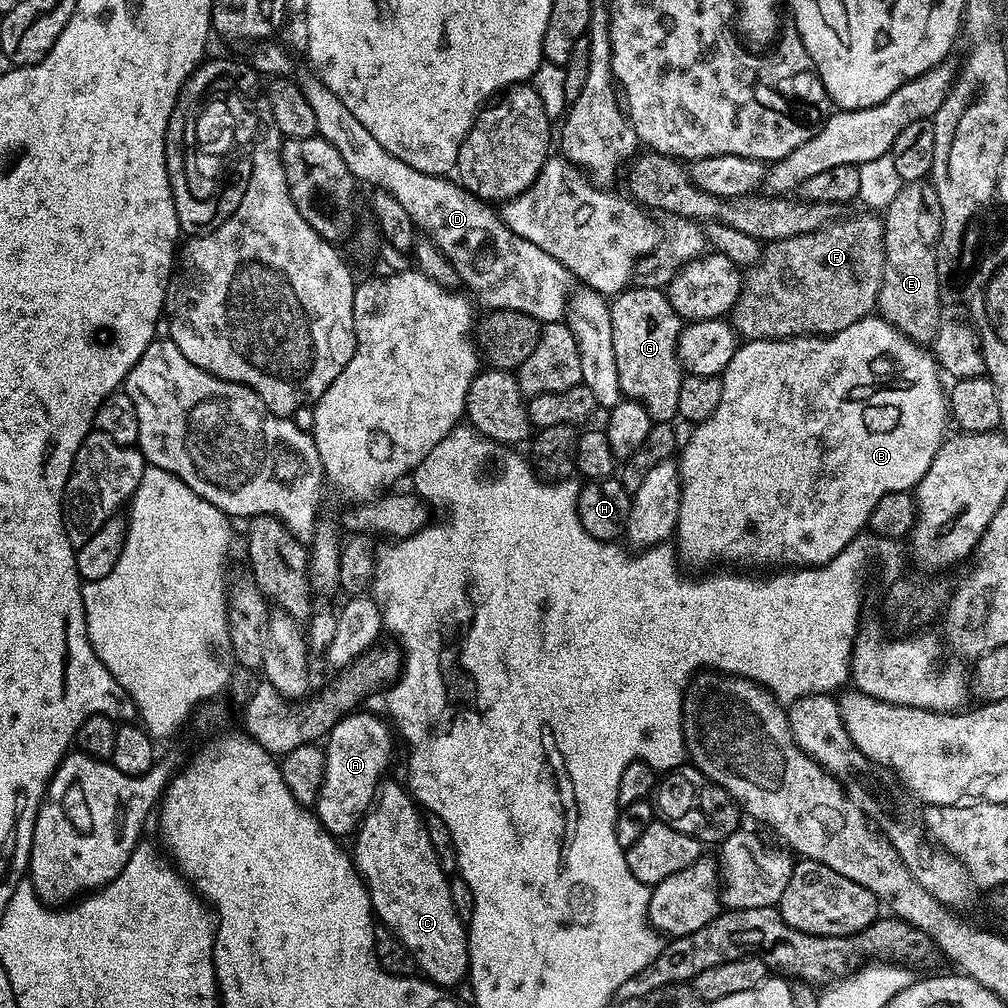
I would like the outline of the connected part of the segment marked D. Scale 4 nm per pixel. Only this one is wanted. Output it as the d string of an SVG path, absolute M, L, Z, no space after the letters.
M301 79L298 85L302 94L306 94L306 102L310 102L310 110L314 110L318 135L342 154L342 162L346 162L350 174L357 181L364 183L365 180L373 189L381 188L398 198L415 227L450 258L454 270L458 270L461 285L465 289L473 288L475 299L480 299L485 309L521 311L542 325L565 319L568 298L574 291L574 277L558 258L550 258L550 254L538 250L534 242L512 235L499 215L488 209L491 207L464 191L455 179L422 174L422 170L414 170L414 166L406 166L406 162L394 158L394 154L379 144L374 134L342 106L342 98L322 81Z

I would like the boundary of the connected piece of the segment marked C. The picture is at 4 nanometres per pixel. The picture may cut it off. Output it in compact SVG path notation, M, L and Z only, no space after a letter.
M381 783L372 807L364 813L354 833L356 845L350 848L352 863L368 886L375 919L404 943L406 950L410 950L415 958L417 969L427 979L441 986L452 986L448 984L463 981L468 975L468 929L465 921L460 920L454 910L449 877L435 856L425 817L412 799L409 789L403 783L400 784Z

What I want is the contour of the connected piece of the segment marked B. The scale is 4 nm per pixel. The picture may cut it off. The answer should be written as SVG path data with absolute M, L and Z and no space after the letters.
M873 314L873 315L871 315L871 316L864 316L864 317L863 317L863 318L862 318L862 319L861 319L861 320L859 320L859 321L858 321L858 322L854 322L854 326L846 326L846 330L842 330L842 331L841 331L841 332L835 332L835 333L834 333L834 335L833 335L833 336L795 336L795 337L794 337L794 338L793 338L793 339L792 339L792 340L749 340L749 341L747 341L747 342L744 342L744 343L741 343L741 344L740 344L740 345L739 345L739 347L737 347L737 349L736 349L736 353L735 353L735 354L734 354L734 358L730 358L730 366L729 366L729 367L728 367L728 369L727 369L727 370L726 370L726 371L725 371L725 372L723 372L723 373L722 373L722 379L723 379L723 381L724 381L724 385L723 385L723 386L722 386L722 402L718 402L718 410L714 410L714 414L710 414L710 418L706 418L706 422L702 422L702 423L701 423L701 424L697 424L697 425L695 425L695 427L693 427L693 428L692 428L692 429L691 429L691 431L689 431L689 432L692 432L692 433L690 433L690 434L689 434L689 436L688 436L688 441L686 441L686 442L685 442L685 444L684 444L684 441L683 441L683 444L682 444L682 447L681 447L681 448L680 448L680 449L679 449L679 452L678 452L678 463L679 463L679 466L680 466L680 509L679 509L679 510L678 510L678 522L677 522L677 523L676 523L676 531L675 531L675 533L674 533L674 547L675 547L675 549L676 549L676 551L677 551L677 553L678 553L678 556L679 556L679 559L680 559L680 560L681 560L681 561L683 561L683 563L684 563L684 564L685 564L685 565L688 565L688 564L712 564L712 565L708 565L708 566L716 566L716 565L719 565L719 564L716 564L716 563L718 563L718 562L719 562L719 560L721 560L721 562L722 562L722 563L724 563L724 564L721 564L721 565L724 565L724 566L740 566L740 565L736 565L736 564L776 564L776 565L772 565L772 566L791 566L791 567L792 567L792 568L816 568L816 567L817 567L817 566L819 566L819 564L825 564L825 563L826 563L826 562L830 562L830 558L834 558L834 554L838 554L838 553L839 553L839 552L840 552L840 551L842 551L842 550L843 550L843 548L845 548L845 547L846 547L846 546L847 546L847 544L849 544L849 542L851 542L851 540L853 540L853 539L854 539L854 538L855 538L855 536L858 536L858 535L860 535L860 533L861 533L861 532L863 532L863 531L865 531L865 529L867 529L867 527L868 527L868 519L869 519L869 518L870 518L870 510L874 510L874 505L876 505L876 503L878 503L878 502L879 502L879 501L880 501L880 500L881 500L881 499L882 499L882 498L883 498L883 497L884 497L884 495L885 495L885 494L894 494L894 493L895 493L895 492L912 492L912 491L913 491L913 489L915 489L915 487L916 487L916 485L917 485L917 484L919 484L919 483L920 483L920 479L921 479L921 478L922 478L922 477L923 477L923 476L924 476L924 475L925 475L925 474L926 474L926 470L930 470L930 462L934 462L934 454L938 454L938 450L939 450L939 449L940 449L940 446L941 446L941 444L943 444L943 443L944 443L944 441L945 441L945 439L946 439L946 431L945 431L945 432L944 432L944 423L946 423L946 422L947 422L947 423L949 423L949 420L950 420L950 413L949 413L949 411L948 411L948 397L947 397L947 395L946 395L946 384L945 384L945 388L944 388L944 384L943 384L943 382L942 382L942 381L940 381L940 379L942 379L942 373L941 373L941 371L940 371L940 369L939 369L939 367L938 367L938 365L937 365L937 362L936 362L936 357L935 357L935 356L933 356L933 355L932 355L932 353L931 353L931 351L929 351L929 349L928 349L928 348L927 348L927 347L924 347L924 346L921 346L921 345L919 345L919 344L915 344L915 343L914 343L914 341L913 341L913 340L911 340L911 338L909 338L909 336L907 336L907 335L906 335L906 334L902 334L902 333L901 333L901 332L900 332L900 331L898 331L898 330L897 330L897 328L895 328L895 326L893 326L893 325L892 325L892 324L891 324L891 323L890 323L890 322L886 322L886 321L885 321L885 320L884 320L884 319L883 319L883 318L881 318L881 317L880 317L880 316L879 316L879 315L876 315L876 314Z

